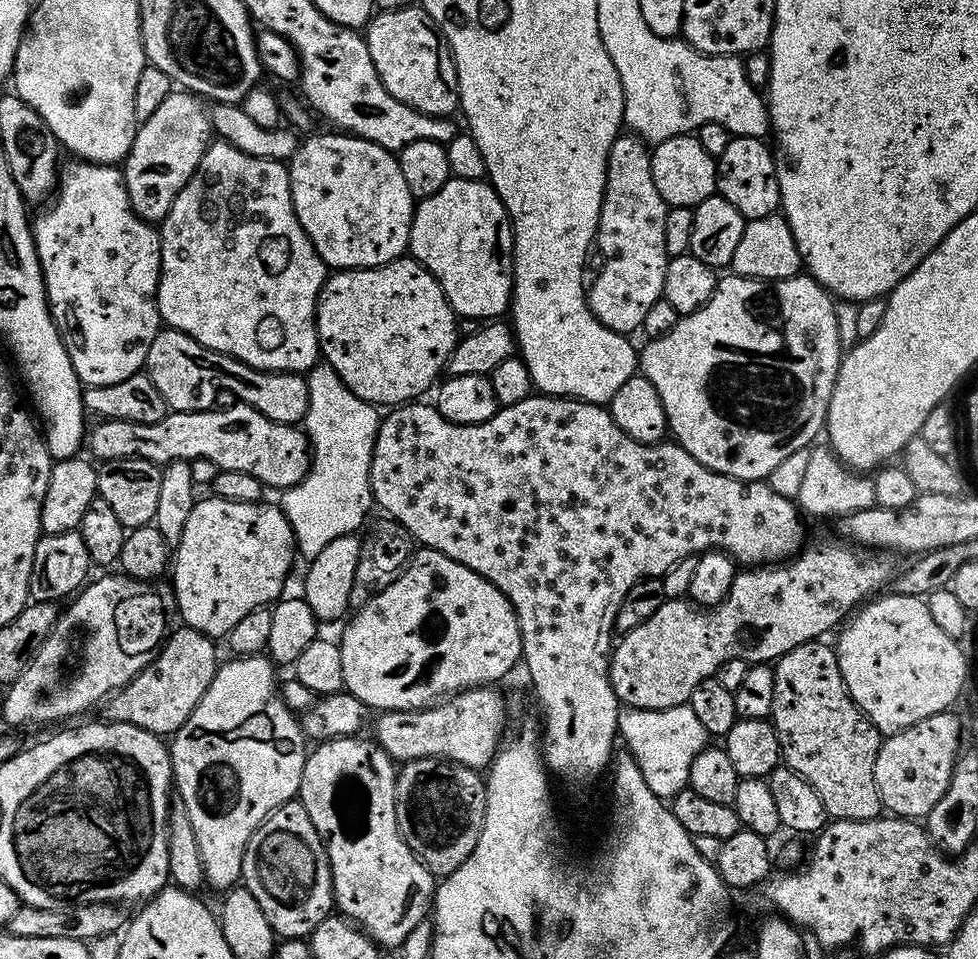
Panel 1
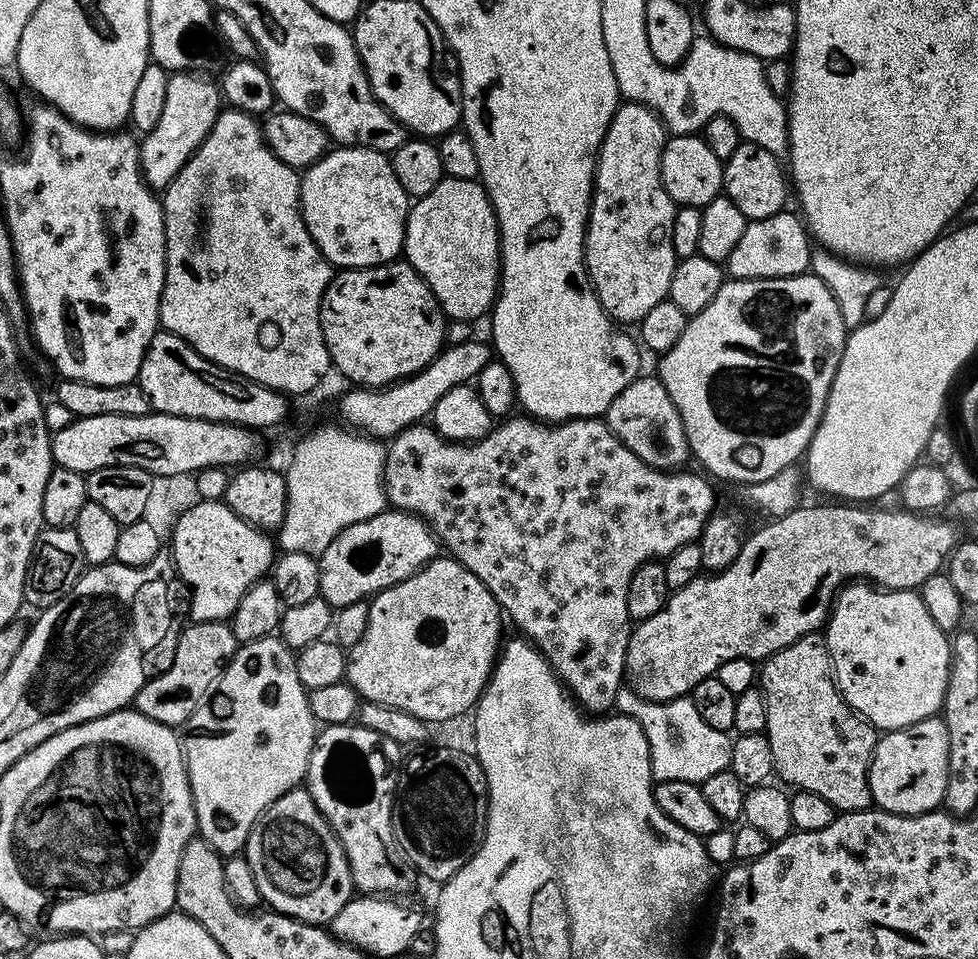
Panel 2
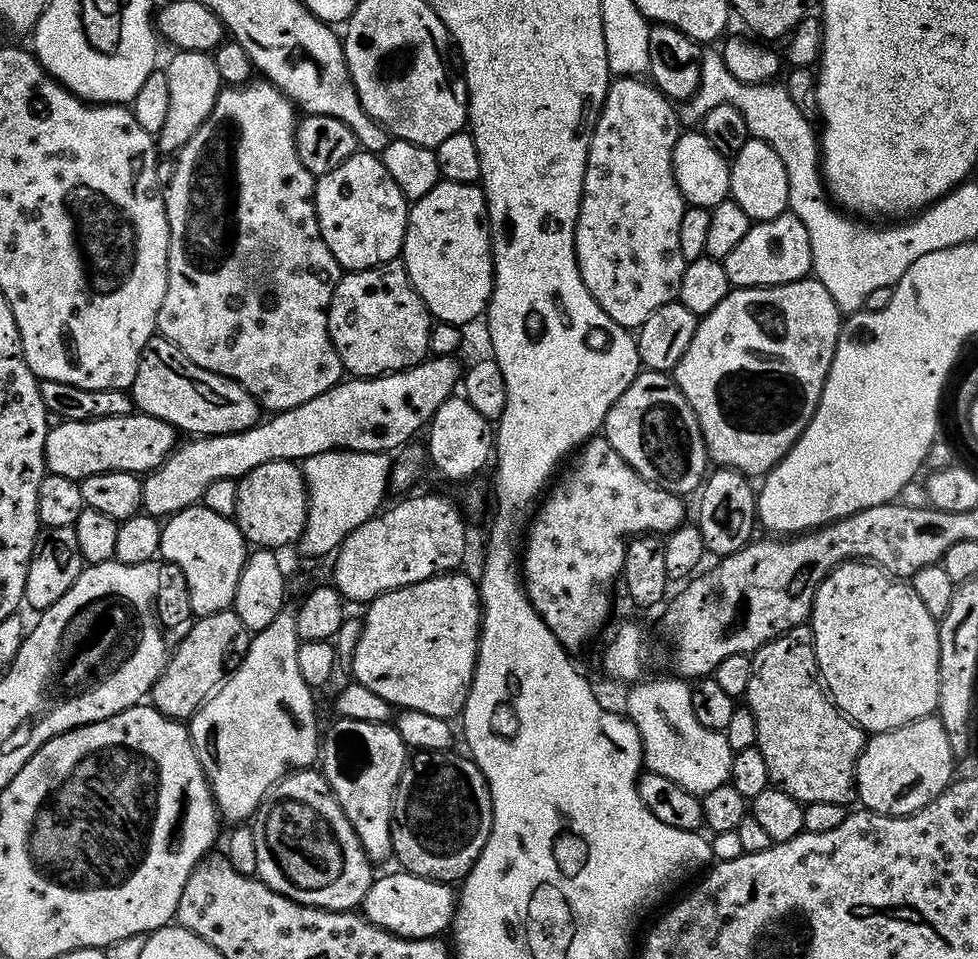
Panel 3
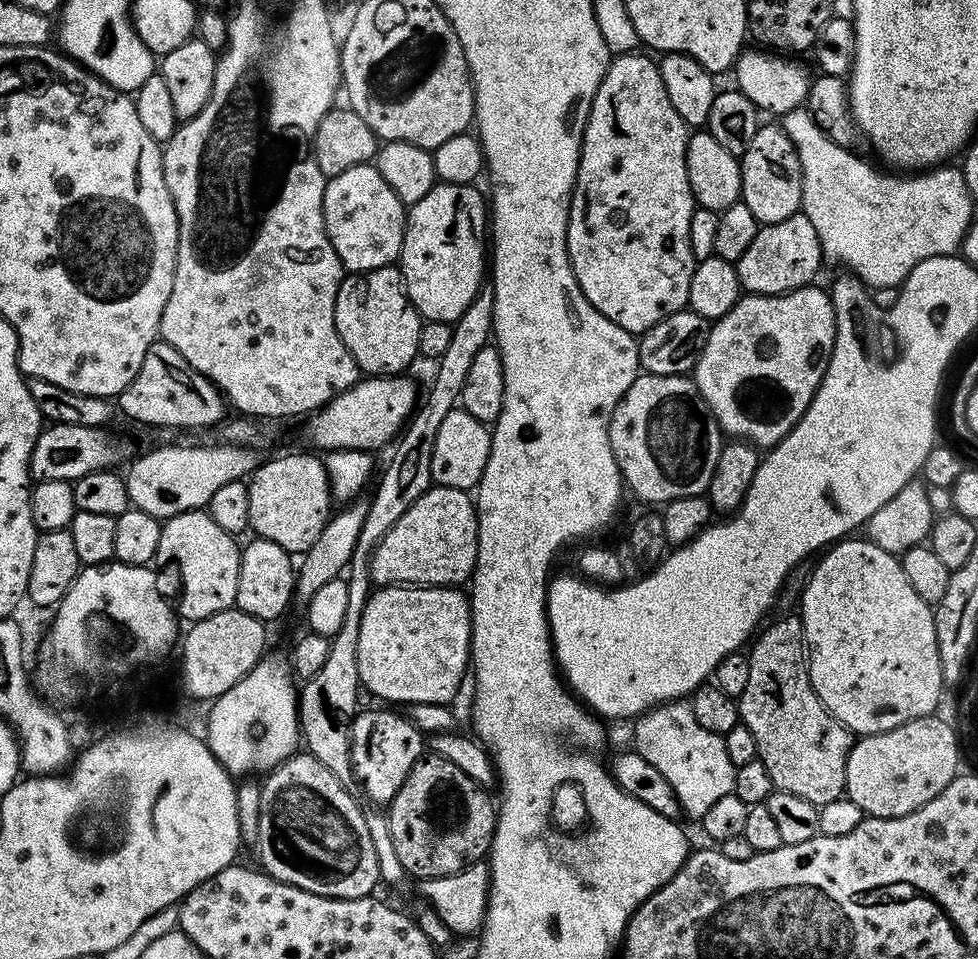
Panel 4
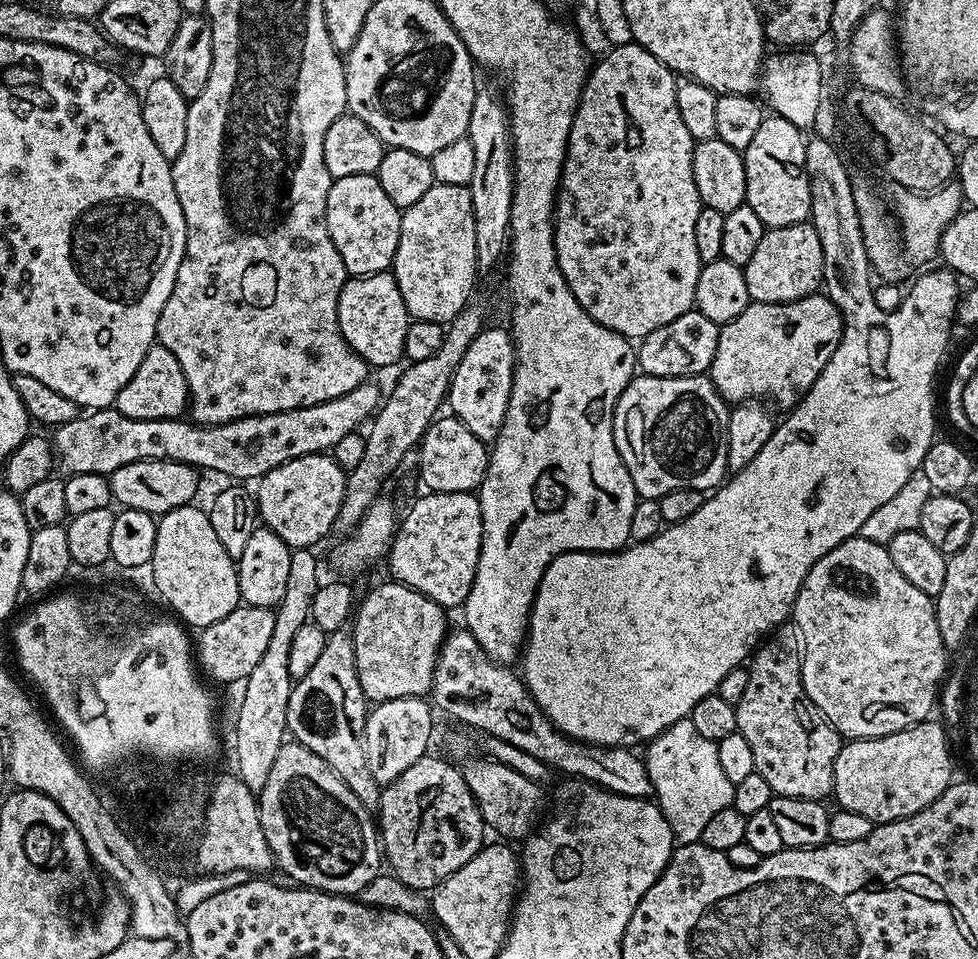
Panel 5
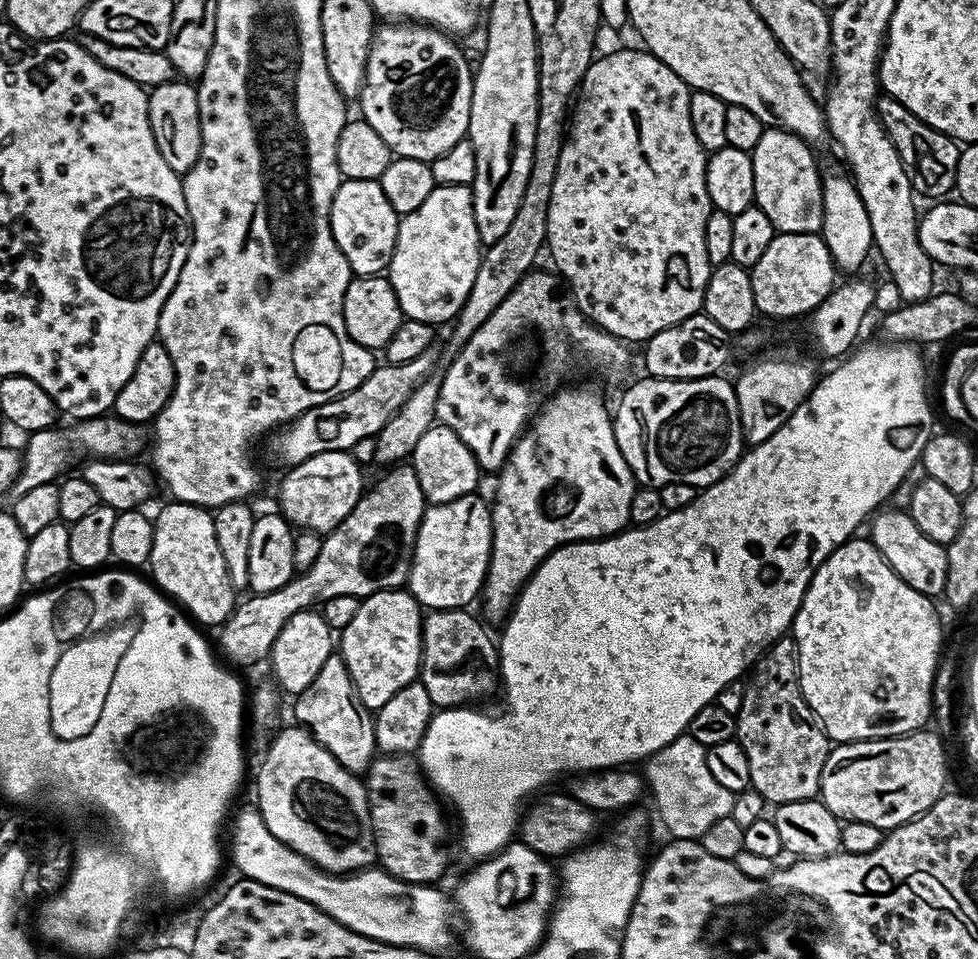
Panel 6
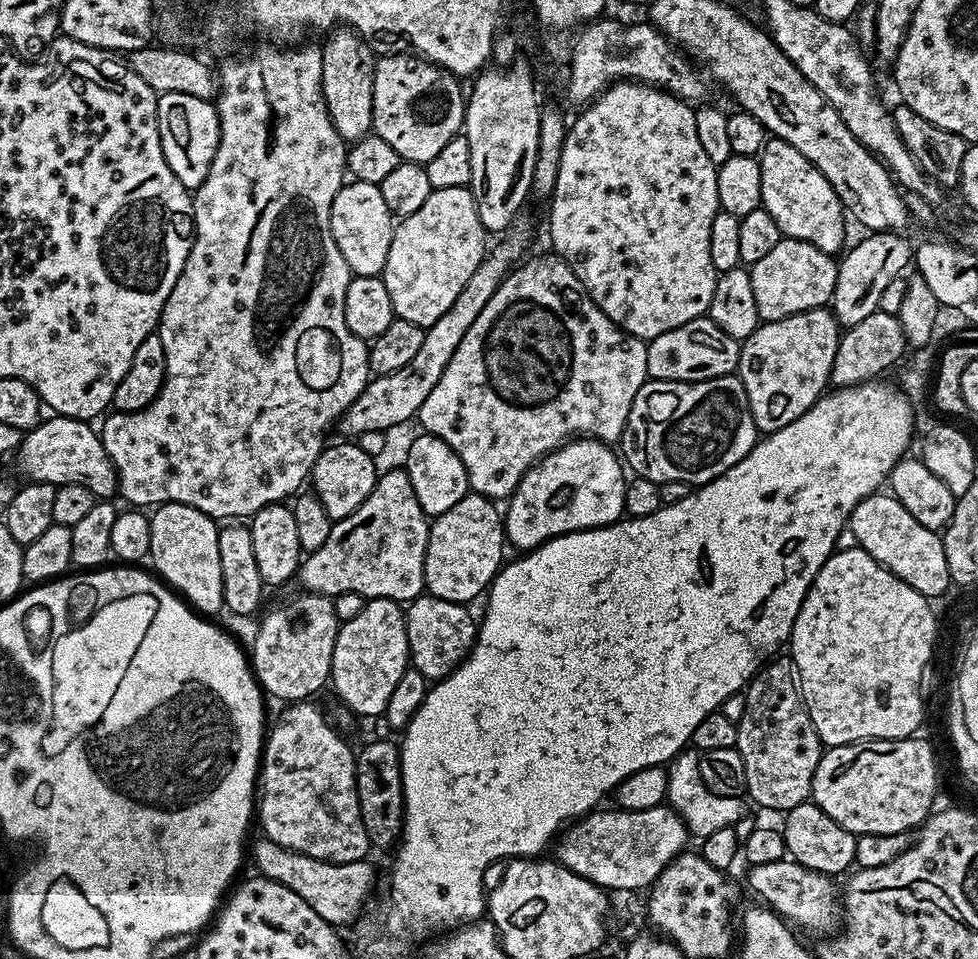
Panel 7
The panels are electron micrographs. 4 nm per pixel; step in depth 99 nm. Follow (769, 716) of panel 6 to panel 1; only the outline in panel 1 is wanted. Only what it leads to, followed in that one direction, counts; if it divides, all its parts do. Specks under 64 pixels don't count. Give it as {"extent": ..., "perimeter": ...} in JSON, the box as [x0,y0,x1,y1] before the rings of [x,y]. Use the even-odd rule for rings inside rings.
{"extent":[770,639,882,820],"perimeter":[[[823,639],[811,640],[810,642],[802,642],[802,646],[794,646],[794,650],[790,650],[786,654],[782,654],[780,659],[774,664],[774,706],[772,707],[772,715],[770,717],[772,725],[776,728],[778,734],[778,742],[780,743],[780,755],[783,763],[792,768],[803,779],[812,784],[814,790],[817,791],[818,797],[821,798],[822,804],[825,806],[827,815],[832,820],[874,820],[881,815],[882,805],[880,803],[880,795],[878,794],[878,786],[874,782],[874,762],[878,758],[878,750],[882,743],[882,733],[870,723],[864,711],[850,698],[850,694],[846,690],[846,682],[842,678],[842,670],[838,666],[838,658],[836,657],[836,649],[831,643],[825,642]]]}

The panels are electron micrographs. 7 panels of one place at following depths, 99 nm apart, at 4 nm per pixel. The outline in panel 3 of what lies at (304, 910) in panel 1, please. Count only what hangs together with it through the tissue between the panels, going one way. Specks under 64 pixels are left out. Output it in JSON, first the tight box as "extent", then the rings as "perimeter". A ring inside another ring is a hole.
{"extent":[250,770,374,912],"perimeter":[[[297,770],[279,780],[256,808],[250,827],[254,834],[254,846],[258,846],[256,876],[263,884],[270,886],[270,890],[299,904],[325,908],[331,912],[347,912],[363,905],[366,890],[370,890],[374,879],[374,864],[364,853],[358,834],[354,834],[354,826],[350,826],[350,818],[346,818],[342,806],[338,806],[338,798],[334,798],[319,771]]]}

